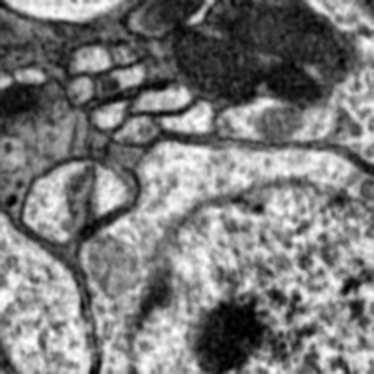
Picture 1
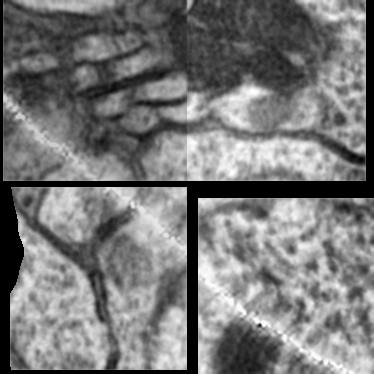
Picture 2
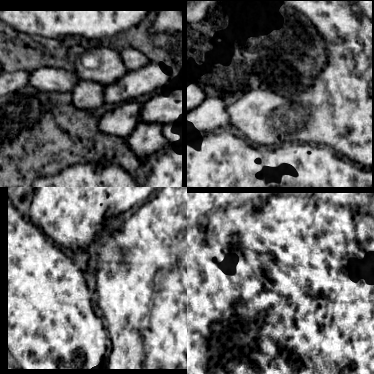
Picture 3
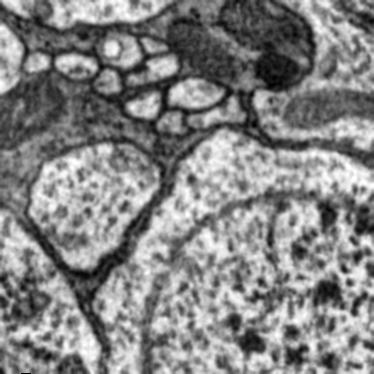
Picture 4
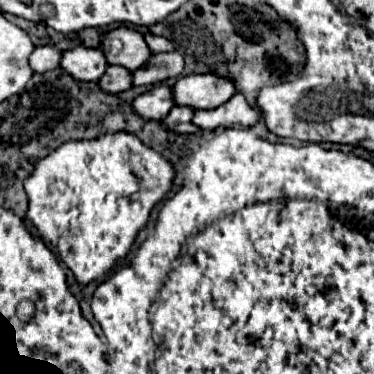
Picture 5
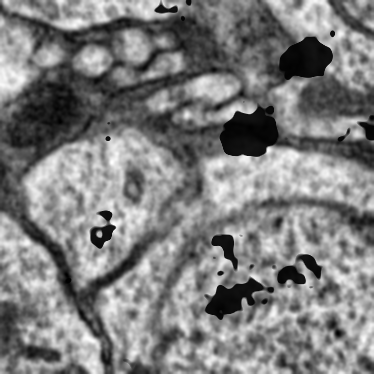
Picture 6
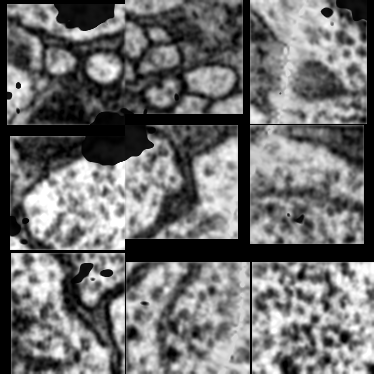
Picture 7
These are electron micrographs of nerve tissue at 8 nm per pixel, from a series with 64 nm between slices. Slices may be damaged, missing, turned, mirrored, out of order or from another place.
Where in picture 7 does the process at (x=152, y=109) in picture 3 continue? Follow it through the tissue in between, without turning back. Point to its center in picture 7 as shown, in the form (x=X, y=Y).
(x=214, y=82)

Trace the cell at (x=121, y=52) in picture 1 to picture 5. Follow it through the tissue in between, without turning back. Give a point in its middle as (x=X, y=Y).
(x=158, y=44)

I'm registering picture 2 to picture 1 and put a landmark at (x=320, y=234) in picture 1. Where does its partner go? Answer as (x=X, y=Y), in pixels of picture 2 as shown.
(x=325, y=241)

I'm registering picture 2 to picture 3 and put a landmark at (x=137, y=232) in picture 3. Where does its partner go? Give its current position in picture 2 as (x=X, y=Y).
(x=147, y=235)

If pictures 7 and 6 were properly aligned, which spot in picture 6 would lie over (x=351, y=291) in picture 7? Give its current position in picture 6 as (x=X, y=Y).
(x=346, y=286)

